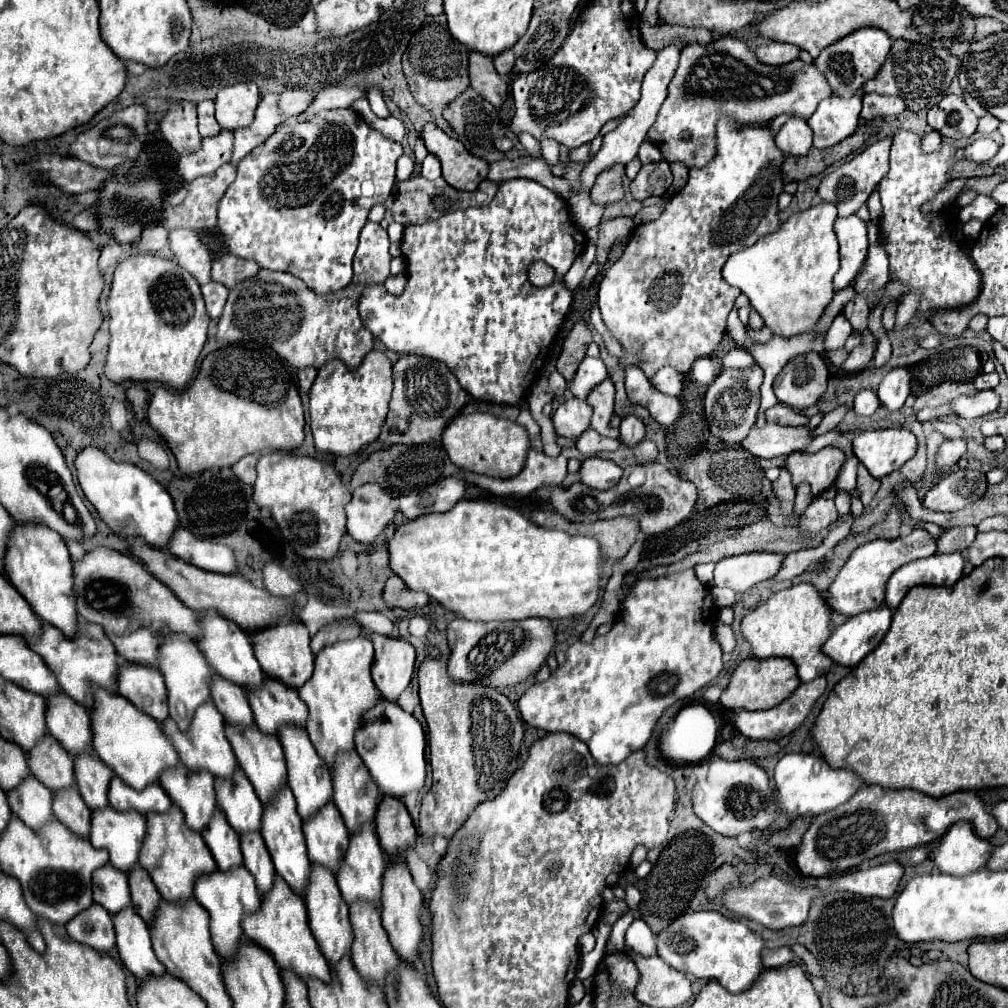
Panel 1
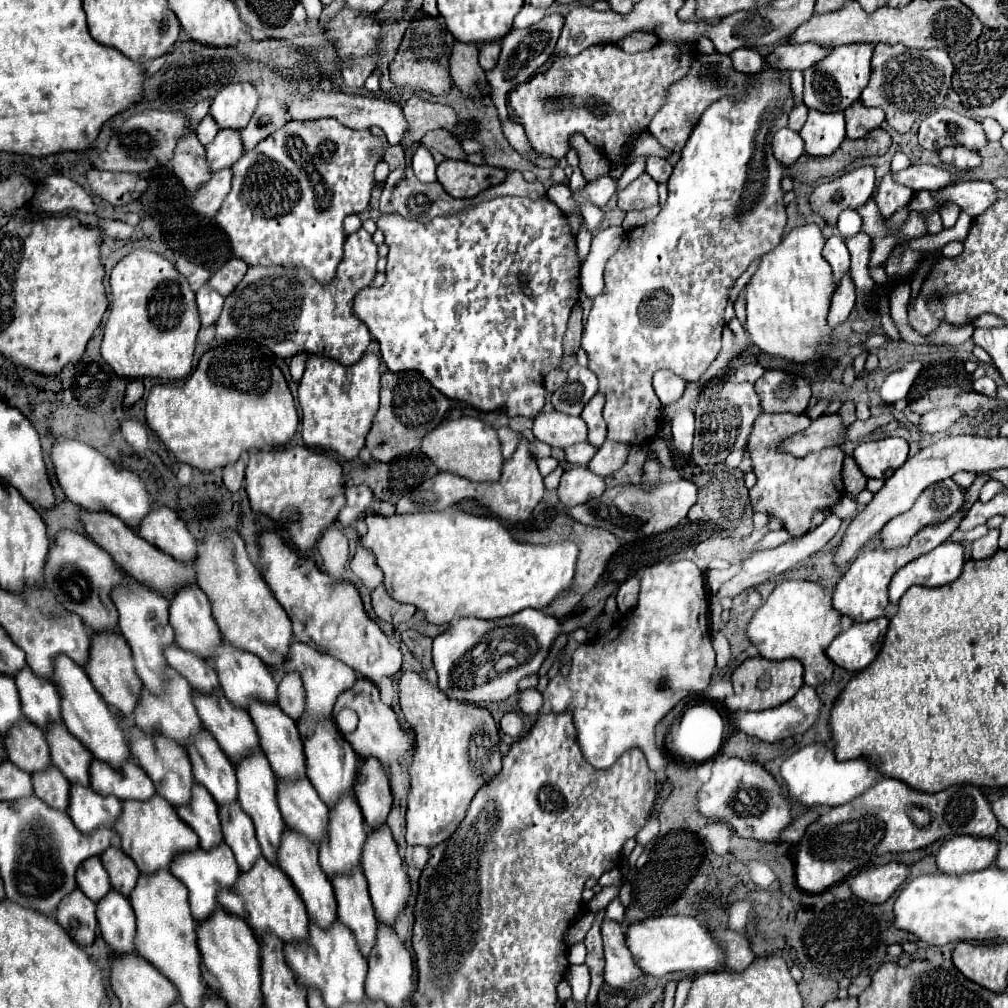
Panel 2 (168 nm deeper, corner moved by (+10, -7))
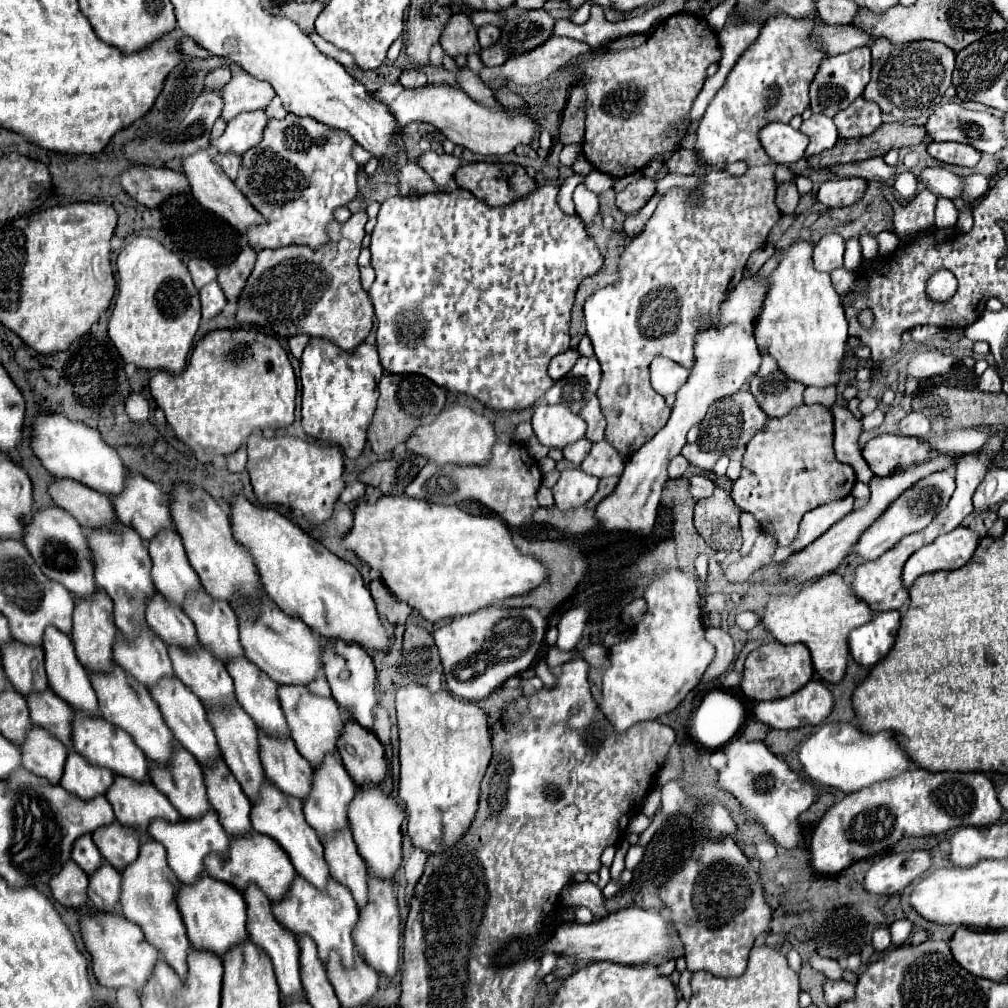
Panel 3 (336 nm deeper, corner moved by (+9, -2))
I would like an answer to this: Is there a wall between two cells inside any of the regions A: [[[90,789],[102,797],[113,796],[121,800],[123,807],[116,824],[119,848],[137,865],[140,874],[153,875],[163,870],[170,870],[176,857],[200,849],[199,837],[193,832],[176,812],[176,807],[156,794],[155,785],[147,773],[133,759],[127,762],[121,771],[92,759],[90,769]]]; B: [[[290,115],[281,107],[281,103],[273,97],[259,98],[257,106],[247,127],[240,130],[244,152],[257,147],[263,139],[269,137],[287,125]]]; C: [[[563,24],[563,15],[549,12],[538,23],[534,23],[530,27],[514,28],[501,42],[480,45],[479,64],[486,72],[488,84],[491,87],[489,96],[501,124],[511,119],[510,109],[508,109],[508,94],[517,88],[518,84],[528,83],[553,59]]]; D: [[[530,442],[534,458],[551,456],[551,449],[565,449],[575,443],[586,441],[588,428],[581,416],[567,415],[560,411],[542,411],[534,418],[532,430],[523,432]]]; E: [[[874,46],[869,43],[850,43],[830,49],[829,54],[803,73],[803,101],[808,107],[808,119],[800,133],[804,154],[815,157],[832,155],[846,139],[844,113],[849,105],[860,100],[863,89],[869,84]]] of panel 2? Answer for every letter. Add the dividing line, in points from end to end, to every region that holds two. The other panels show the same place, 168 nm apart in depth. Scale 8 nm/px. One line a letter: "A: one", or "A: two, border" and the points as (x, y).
A: two, border (155, 793), (148, 800), (127, 799), (122, 802)
B: one
C: two, border (500, 42), (500, 53), (496, 62), (491, 69), (485, 71)
D: two, border (532, 430), (532, 434), (536, 438), (552, 447)
E: two, border (809, 109), (814, 108), (823, 112), (841, 112)

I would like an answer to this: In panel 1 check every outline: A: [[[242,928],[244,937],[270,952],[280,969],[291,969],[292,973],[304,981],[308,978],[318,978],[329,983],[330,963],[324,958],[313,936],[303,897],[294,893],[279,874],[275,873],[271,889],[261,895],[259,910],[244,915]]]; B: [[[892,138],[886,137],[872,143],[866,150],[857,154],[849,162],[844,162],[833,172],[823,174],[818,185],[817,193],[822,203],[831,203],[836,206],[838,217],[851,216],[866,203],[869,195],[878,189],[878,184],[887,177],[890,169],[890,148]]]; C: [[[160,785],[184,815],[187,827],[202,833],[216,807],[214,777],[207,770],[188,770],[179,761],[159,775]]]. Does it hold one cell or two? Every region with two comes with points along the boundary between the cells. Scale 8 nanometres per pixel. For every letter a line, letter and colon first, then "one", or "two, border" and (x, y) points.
A: one
B: one
C: one

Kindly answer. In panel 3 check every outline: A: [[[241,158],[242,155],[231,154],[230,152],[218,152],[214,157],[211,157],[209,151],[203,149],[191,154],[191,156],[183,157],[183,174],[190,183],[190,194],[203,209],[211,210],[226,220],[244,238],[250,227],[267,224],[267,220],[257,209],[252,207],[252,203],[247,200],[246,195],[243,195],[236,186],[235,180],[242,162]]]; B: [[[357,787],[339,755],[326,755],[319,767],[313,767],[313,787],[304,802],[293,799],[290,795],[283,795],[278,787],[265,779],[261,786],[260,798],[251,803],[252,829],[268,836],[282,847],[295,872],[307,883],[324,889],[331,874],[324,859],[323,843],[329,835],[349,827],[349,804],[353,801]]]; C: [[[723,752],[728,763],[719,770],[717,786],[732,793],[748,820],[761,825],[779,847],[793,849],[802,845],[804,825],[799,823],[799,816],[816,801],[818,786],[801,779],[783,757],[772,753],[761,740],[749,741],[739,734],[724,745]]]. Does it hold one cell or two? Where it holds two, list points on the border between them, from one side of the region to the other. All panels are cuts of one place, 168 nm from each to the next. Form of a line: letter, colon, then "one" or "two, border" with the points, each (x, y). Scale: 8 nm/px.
A: two, border (212, 157), (211, 159), (234, 181)
B: two, border (304, 802), (302, 810), (305, 820), (323, 842)
C: one

